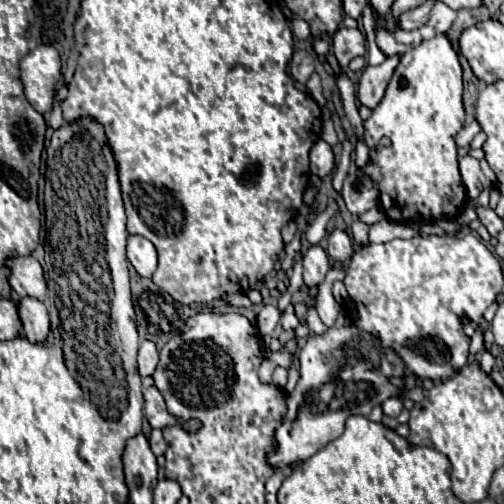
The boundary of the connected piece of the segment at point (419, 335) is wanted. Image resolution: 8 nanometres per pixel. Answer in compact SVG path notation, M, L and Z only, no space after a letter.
M465 233L463 237L457 237L457 235L427 235L427 237L413 237L413 239L393 239L389 243L369 243L369 245L363 245L359 251L355 251L355 255L351 257L349 261L349 267L347 267L347 277L345 277L345 287L347 287L347 293L349 293L349 303L347 303L347 309L353 313L355 317L355 327L361 331L361 333L369 333L369 335L375 335L383 347L391 349L401 361L403 361L403 367L409 375L415 375L419 379L431 379L431 381L437 381L437 379L449 379L455 371L459 371L465 363L467 363L467 357L469 357L469 341L471 341L471 335L475 333L475 327L479 325L479 321L483 319L483 311L495 301L495 297L501 293L503 289L503 275L501 275L501 265L497 261L497 257L483 245L483 241L479 237L475 237L473 233Z

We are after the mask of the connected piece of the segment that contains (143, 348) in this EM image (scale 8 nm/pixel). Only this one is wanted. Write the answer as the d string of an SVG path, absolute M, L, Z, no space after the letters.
M143 341L139 345L139 375L151 377L159 361L159 353L151 341Z

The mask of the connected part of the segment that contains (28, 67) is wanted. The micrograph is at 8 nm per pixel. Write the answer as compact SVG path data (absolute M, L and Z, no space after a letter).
M39 45L19 61L19 77L25 97L39 113L45 113L53 107L55 87L61 77L59 67L59 53L51 45Z

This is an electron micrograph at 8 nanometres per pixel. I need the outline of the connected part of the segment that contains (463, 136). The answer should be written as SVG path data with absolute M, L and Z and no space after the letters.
M476 120L474 121L474 124L465 125L465 127L455 135L455 143L457 143L457 147L465 147L465 145L469 145L471 139L475 137L475 133L479 133L479 131L481 131L481 127Z

